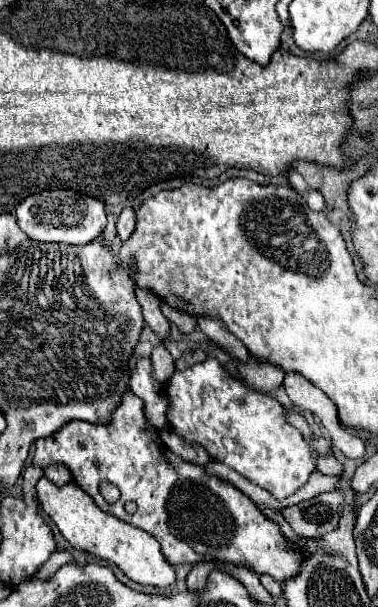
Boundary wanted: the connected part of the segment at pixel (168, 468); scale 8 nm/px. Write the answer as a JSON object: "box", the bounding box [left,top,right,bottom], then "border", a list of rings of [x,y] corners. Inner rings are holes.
{"box":[33,391,303,581],"border":[[[125,391],[123,401],[113,411],[113,417],[109,423],[95,425],[95,423],[87,423],[87,421],[69,421],[59,431],[55,431],[55,435],[37,439],[33,465],[41,467],[41,469],[45,469],[53,463],[65,465],[71,471],[75,485],[85,489],[103,511],[117,515],[117,519],[127,521],[133,527],[139,527],[139,529],[147,531],[149,535],[153,535],[159,541],[161,551],[165,553],[165,557],[171,565],[181,565],[181,563],[195,565],[199,561],[219,559],[221,563],[227,561],[231,565],[247,567],[247,569],[255,571],[257,575],[271,575],[277,581],[285,581],[287,577],[295,575],[299,571],[303,555],[297,553],[291,545],[287,545],[279,527],[271,519],[263,517],[263,513],[257,509],[257,505],[231,483],[227,483],[215,475],[209,475],[205,471],[205,467],[201,467],[201,465],[189,463],[171,451],[167,453],[163,443],[159,439],[155,439],[155,435],[151,437],[151,433],[155,433],[155,431],[157,429],[145,417],[143,399],[139,399],[131,391]],[[101,481],[107,481],[107,483],[113,483],[119,487],[121,499],[117,503],[111,505],[103,499],[103,495],[99,493]],[[127,501],[137,503],[137,511],[131,517],[125,511]]]}

